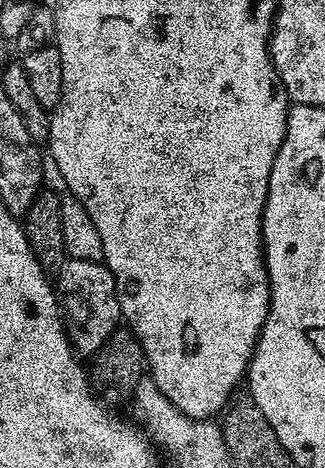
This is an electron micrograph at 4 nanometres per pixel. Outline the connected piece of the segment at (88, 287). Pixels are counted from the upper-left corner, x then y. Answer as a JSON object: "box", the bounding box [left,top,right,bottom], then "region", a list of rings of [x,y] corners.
{"box":[55,259,123,358],"region":[[[66,259],[65,265],[56,273],[55,288],[59,293],[65,333],[69,335],[73,351],[81,358],[96,356],[123,320],[117,297],[117,279],[104,262]]]}

